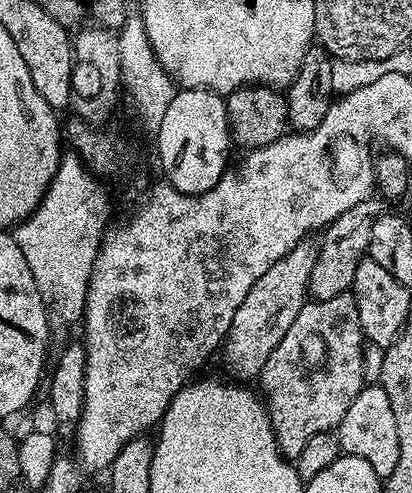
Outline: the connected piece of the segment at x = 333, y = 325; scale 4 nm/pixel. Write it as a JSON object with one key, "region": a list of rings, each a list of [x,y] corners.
{"region":[[[352,294],[307,301],[283,341],[275,345],[259,376],[260,394],[286,460],[295,461],[315,433],[327,433],[343,421],[343,413],[366,386],[363,377],[363,336],[359,309]]]}

